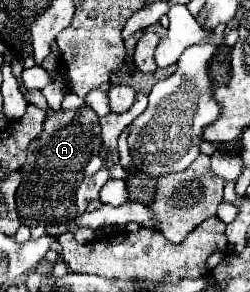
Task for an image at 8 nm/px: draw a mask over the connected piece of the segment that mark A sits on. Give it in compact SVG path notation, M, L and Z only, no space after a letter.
M83 105L81 111L53 111L39 133L37 139L31 141L27 161L21 167L21 185L17 189L17 213L23 225L27 227L37 227L37 225L55 225L55 219L59 215L59 223L67 223L79 215L77 205L75 205L75 191L81 185L83 169L89 163L93 155L99 155L103 147L101 139L101 127L99 127L99 117L89 105Z

